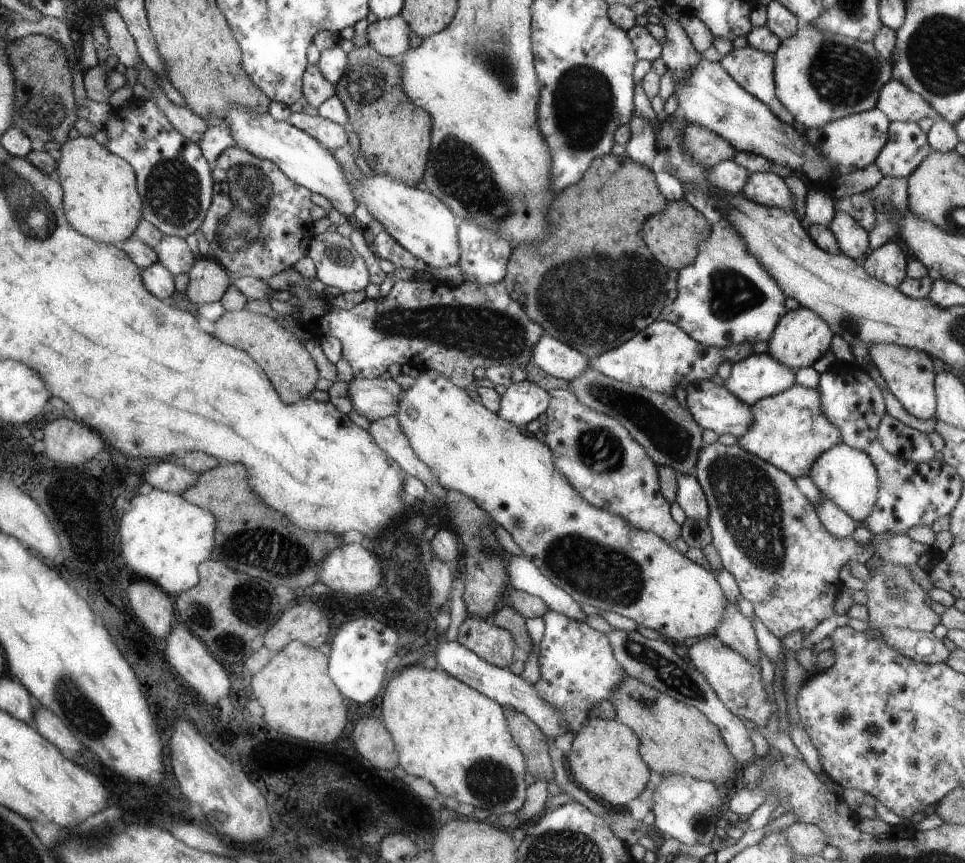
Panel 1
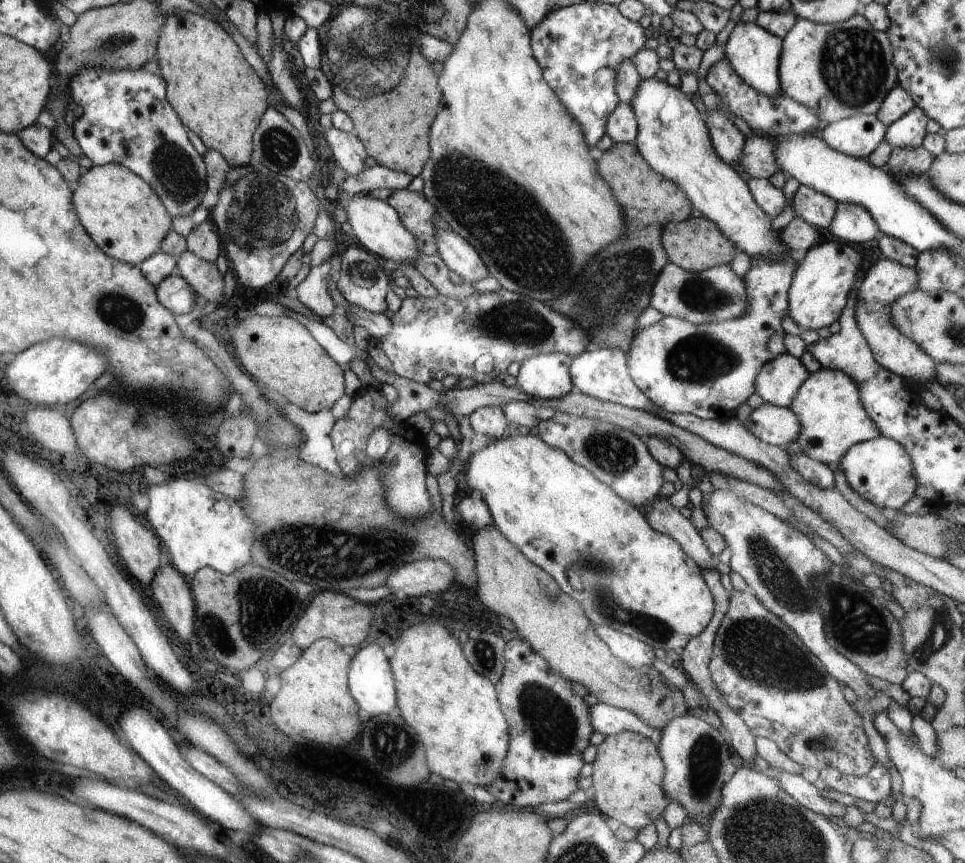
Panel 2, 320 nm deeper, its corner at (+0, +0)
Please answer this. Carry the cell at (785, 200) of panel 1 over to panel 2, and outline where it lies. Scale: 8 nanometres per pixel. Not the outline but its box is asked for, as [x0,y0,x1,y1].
[791,185,837,230]

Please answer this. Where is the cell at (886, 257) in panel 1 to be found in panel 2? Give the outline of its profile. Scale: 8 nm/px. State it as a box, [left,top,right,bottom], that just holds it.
[855,257,937,382]

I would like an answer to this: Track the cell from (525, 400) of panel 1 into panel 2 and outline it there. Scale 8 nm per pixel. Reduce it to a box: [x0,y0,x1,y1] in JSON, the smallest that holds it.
[516,353,574,399]

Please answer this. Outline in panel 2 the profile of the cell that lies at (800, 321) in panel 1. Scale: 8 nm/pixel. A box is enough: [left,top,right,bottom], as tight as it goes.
[788,238,865,331]

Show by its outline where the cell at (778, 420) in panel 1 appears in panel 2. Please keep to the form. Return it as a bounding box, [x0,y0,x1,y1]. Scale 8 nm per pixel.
[789,367,881,468]

